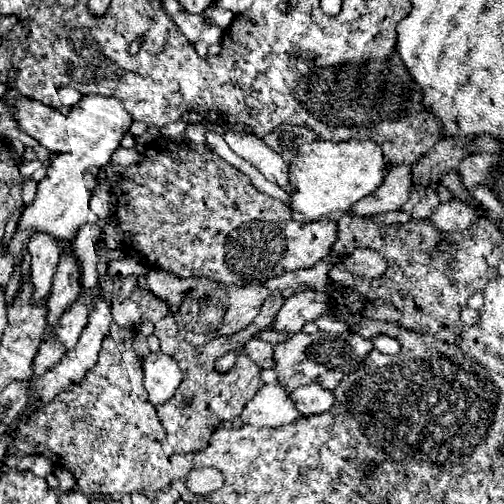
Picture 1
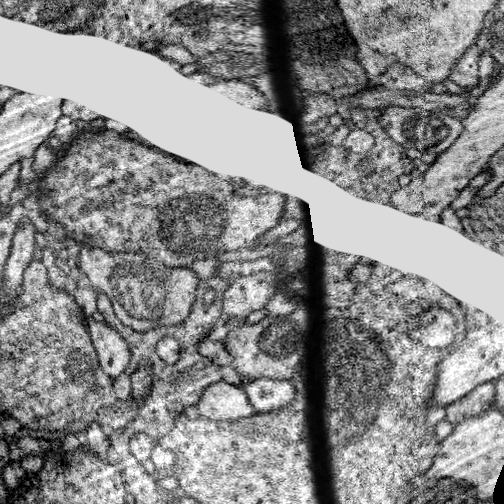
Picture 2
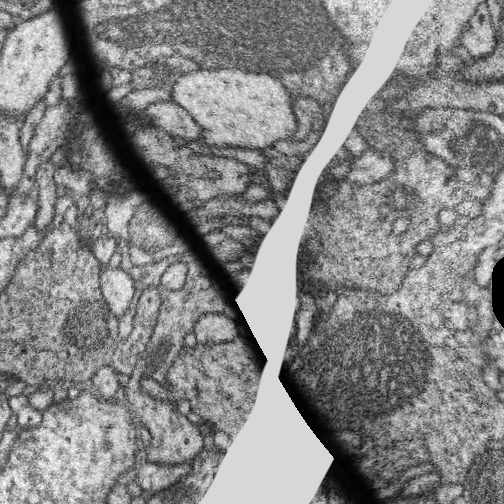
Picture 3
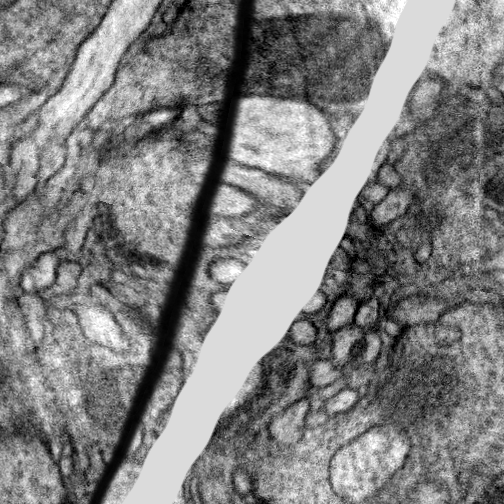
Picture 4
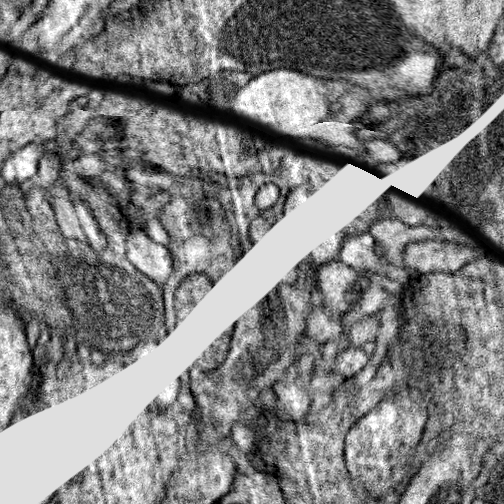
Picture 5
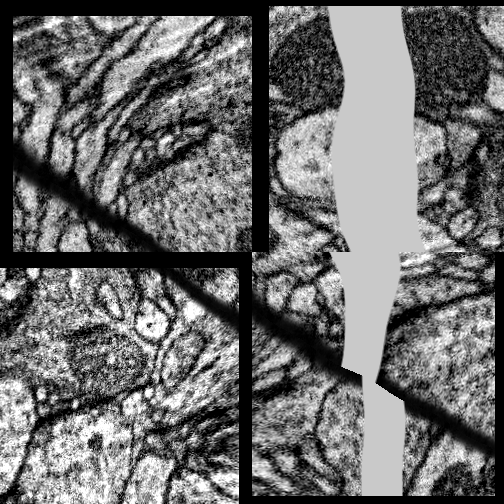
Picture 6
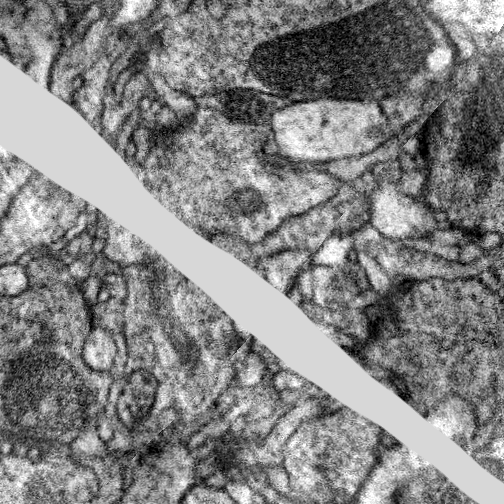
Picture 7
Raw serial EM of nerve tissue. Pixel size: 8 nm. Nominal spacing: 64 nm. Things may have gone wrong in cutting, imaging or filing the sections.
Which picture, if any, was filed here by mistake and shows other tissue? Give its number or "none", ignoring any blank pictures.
none

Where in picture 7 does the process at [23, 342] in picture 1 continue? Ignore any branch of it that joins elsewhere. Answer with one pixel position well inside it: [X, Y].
[43, 215]

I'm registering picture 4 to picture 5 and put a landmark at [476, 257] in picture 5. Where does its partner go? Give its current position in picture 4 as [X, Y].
[452, 307]

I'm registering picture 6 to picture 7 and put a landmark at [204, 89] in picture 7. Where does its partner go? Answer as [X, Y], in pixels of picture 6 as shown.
[222, 116]

